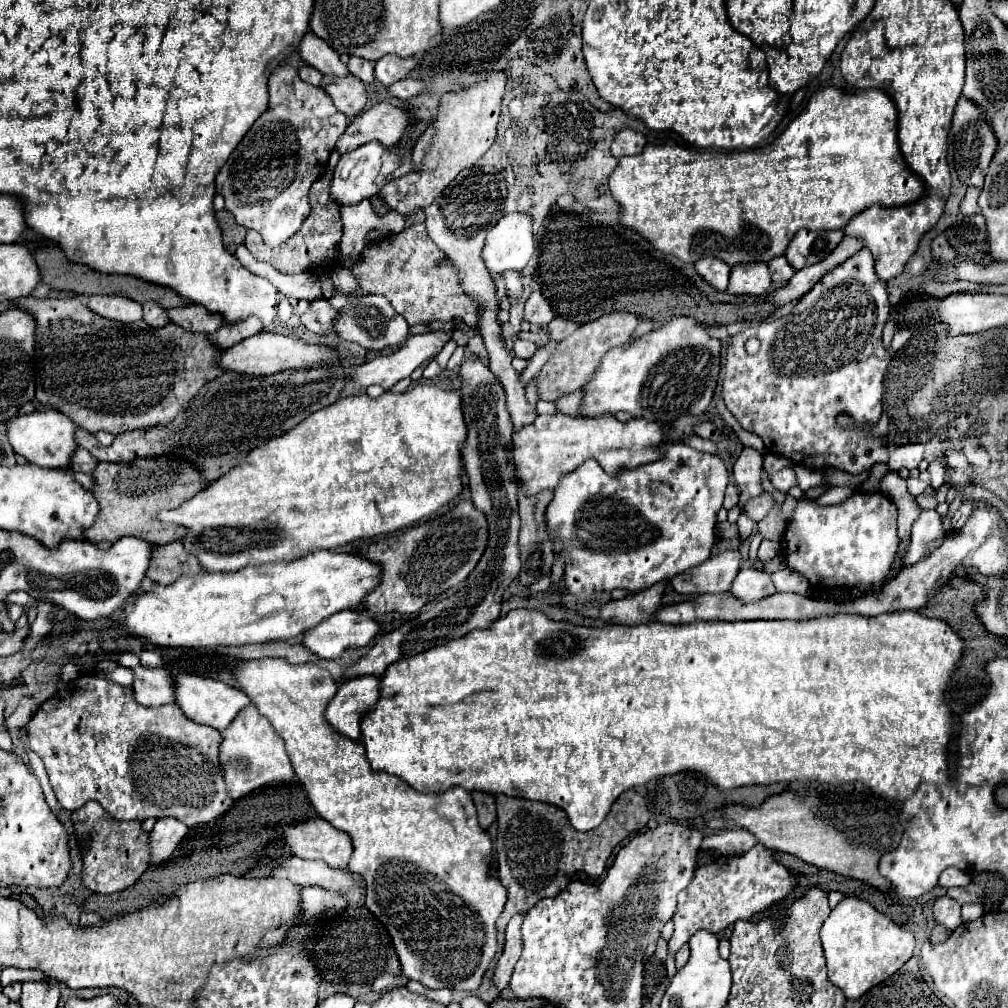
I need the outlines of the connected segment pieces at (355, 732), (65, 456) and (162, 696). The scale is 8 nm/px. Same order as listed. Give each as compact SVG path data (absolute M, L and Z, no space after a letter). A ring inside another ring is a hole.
M362 675L340 683L338 693L326 707L328 723L342 735L358 741L362 737L360 723L376 703L382 677Z
M54 409L34 411L30 415L10 419L8 421L8 439L14 451L22 455L28 463L34 463L38 467L48 467L48 469L68 469L72 455L78 449L78 443L74 439L74 423L66 419L66 415Z
M126 653L120 655L118 665L130 667L134 671L134 695L140 705L146 707L156 707L156 705L166 705L176 701L176 683L168 671L162 667L156 669L146 669L140 667L138 655L136 653Z

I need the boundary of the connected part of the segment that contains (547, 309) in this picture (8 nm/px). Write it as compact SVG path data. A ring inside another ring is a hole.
M534 289L526 301L524 319L534 325L548 325L554 319L554 311L540 289Z

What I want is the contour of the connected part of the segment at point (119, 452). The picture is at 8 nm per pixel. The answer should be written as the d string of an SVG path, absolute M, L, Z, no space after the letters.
M342 365L294 369L278 375L246 375L226 371L218 379L206 383L192 405L182 411L174 423L158 427L158 431L128 431L116 435L114 443L110 447L104 447L96 441L94 435L76 427L76 439L80 447L90 451L98 461L128 463L136 457L168 453L178 459L190 459L192 463L198 463L198 467L202 467L202 475L214 481L218 475L228 473L240 465L252 449L260 447L272 437L290 431L308 415L332 405L338 399L342 387Z

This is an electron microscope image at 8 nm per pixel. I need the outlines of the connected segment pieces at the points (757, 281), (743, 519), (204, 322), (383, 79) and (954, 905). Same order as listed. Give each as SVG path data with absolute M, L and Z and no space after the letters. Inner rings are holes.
M738 263L732 267L728 293L732 295L764 295L770 287L766 263Z
M742 511L740 513L740 517L738 517L738 529L740 529L740 535L746 539L746 537L750 537L750 533L752 533L752 529L754 529L754 521Z
M188 305L182 309L168 311L170 321L194 333L214 333L224 327L224 319L220 313L210 313L202 305Z
M386 55L386 59L380 59L376 63L376 81L380 81L382 85L390 85L396 83L398 79L404 79L410 75L410 71L416 67L416 59L402 59L398 55Z
M938 897L932 905L932 911L934 911L934 919L938 923L942 923L944 927L948 929L956 929L960 923L962 923L962 917L960 917L960 903L952 897Z

